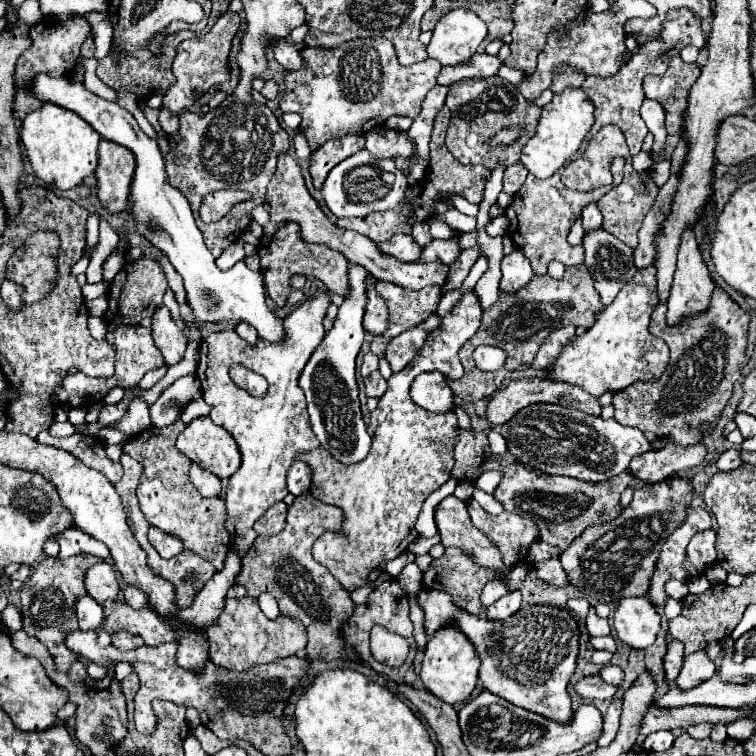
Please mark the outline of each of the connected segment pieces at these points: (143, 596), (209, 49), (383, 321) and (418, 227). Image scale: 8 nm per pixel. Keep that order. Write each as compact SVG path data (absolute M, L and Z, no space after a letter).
M128 584L128 586L126 586L124 598L126 598L126 604L128 604L128 606L134 606L134 608L150 608L148 594L142 592L142 590L140 590L138 586L134 586L134 584Z
M226 12L224 16L220 16L220 20L212 26L208 34L180 42L176 58L174 58L174 66L172 66L176 84L164 94L162 108L166 108L172 116L182 114L184 110L190 110L198 102L198 98L204 96L212 86L224 84L230 78L228 76L228 52L230 52L232 38L238 32L238 26L240 26L240 16L236 12Z
M372 280L368 282L368 304L364 314L364 328L374 336L382 336L384 328L388 328L388 310L384 300L376 294Z
M424 222L424 224L414 224L414 226L412 226L412 236L414 236L414 240L416 240L420 246L426 246L426 244L432 240L432 236L430 236L430 232L428 232L428 222Z

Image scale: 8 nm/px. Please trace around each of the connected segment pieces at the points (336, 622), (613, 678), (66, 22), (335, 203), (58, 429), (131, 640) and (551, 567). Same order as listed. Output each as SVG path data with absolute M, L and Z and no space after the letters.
M312 494L296 496L296 502L288 508L284 530L276 536L258 536L246 552L244 566L236 576L236 584L244 586L250 598L268 592L278 600L280 614L296 618L306 626L306 656L312 660L360 660L342 634L342 626L352 618L356 604L328 568L312 558L312 544L316 538L324 532L340 532L340 524L344 524L342 518L344 512L340 512L340 508L322 504Z
M608 664L608 666L604 666L604 668L600 670L600 676L602 676L606 682L610 682L610 684L620 686L620 684L622 684L622 680L624 680L624 670L622 670L622 668L618 668L618 666Z
M48 16L36 26L30 28L30 40L32 46L18 58L16 64L16 96L14 96L14 114L24 120L32 110L38 110L44 100L36 100L32 96L32 80L38 74L48 74L52 78L72 78L72 72L76 68L76 58L80 56L80 46L90 34L90 24L82 20L82 16Z
M360 150L354 156L342 160L334 166L322 186L322 194L326 206L338 218L354 218L354 216L368 216L372 212L386 212L392 208L400 208L400 204L408 204L408 180L402 172L398 172L392 160L376 160L370 152Z
M70 421L53 423L49 428L50 434L54 437L68 437L76 432L75 427Z
M116 632L116 634L112 634L112 644L118 650L132 650L132 648L142 646L144 640L140 640L140 636L134 636L130 632Z
M550 560L550 562L544 562L544 564L534 564L528 578L542 578L554 586L564 586L568 584L568 578L566 578L566 572L562 570L560 566L560 560Z

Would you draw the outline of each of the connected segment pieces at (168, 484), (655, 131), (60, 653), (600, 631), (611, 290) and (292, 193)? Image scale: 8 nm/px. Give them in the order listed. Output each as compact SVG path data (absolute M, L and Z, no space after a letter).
M182 420L178 424L172 424L170 428L156 428L150 426L148 430L140 432L134 438L128 438L122 448L124 454L132 456L144 466L140 484L138 484L138 502L146 516L146 520L178 538L182 538L184 548L200 554L208 562L214 564L216 570L222 570L224 558L230 546L228 530L224 530L226 524L226 506L220 498L204 498L196 492L194 484L188 480L188 468L190 460L182 456L176 448L178 434L186 428Z
M644 100L640 114L642 114L642 120L646 122L648 130L654 136L654 146L652 146L650 156L652 156L652 164L656 164L664 152L664 144L668 138L668 132L664 128L664 108L656 100Z
M78 554L72 558L46 558L42 560L36 570L30 574L30 578L24 582L20 596L22 596L22 618L24 618L24 630L30 636L36 636L54 656L54 664L58 672L68 672L74 662L78 662L76 652L68 652L68 646L64 646L64 632L76 632L78 630L78 616L76 616L76 600L80 596L86 596L84 586L84 572L92 566L102 562L102 558L90 556L90 554Z
M592 608L590 614L588 614L586 626L588 626L590 636L606 636L606 634L610 634L610 624L608 624L608 620L598 618L596 612L594 612L594 608Z
M604 228L586 232L582 246L586 248L586 266L594 276L594 286L602 298L602 310L612 304L622 286L636 274L632 250L616 240Z
M288 154L278 156L278 168L276 168L274 178L268 184L268 192L266 192L266 198L264 198L262 206L268 210L270 222L276 222L276 224L298 222L300 228L302 228L302 238L304 240L316 242L316 244L326 244L328 248L334 248L334 250L342 252L350 262L368 268L368 272L376 280L388 280L388 282L404 286L408 290L420 290L420 288L432 286L432 284L442 288L444 280L448 278L448 266L444 266L444 264L436 264L436 262L404 264L404 262L396 260L394 256L384 256L384 252L380 252L380 248L374 240L368 240L366 236L360 236L356 232L346 232L342 228L336 228L336 224L330 222L330 218L320 208L320 204L308 192L298 162Z

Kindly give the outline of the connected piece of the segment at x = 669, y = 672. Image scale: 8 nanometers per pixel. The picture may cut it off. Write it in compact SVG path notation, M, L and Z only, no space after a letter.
M672 640L668 644L668 652L664 656L664 668L666 668L666 678L670 682L676 682L676 676L682 668L682 660L684 660L684 646L678 640Z

